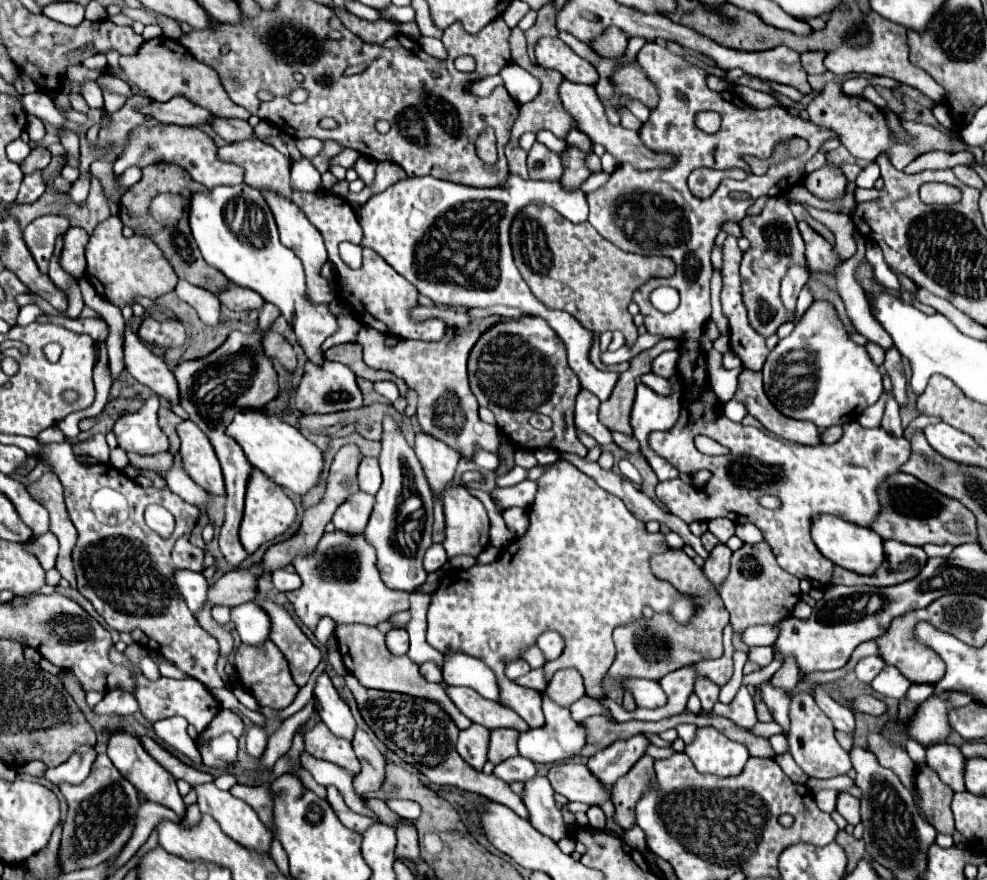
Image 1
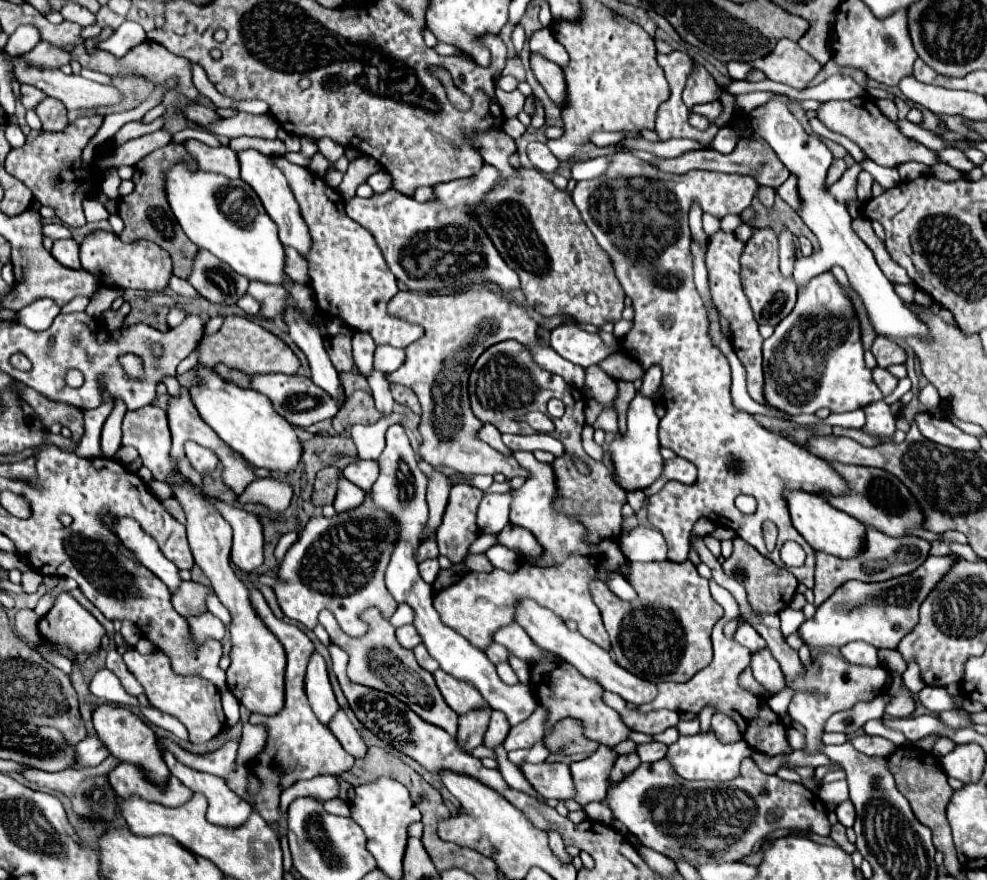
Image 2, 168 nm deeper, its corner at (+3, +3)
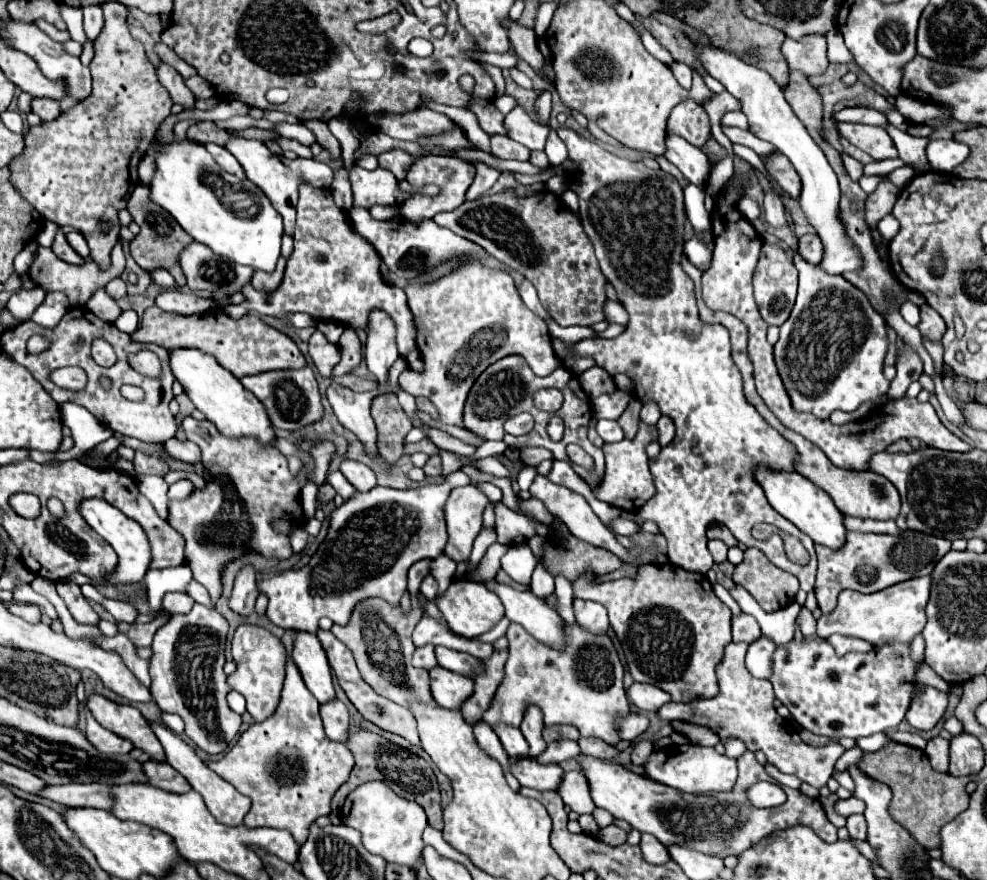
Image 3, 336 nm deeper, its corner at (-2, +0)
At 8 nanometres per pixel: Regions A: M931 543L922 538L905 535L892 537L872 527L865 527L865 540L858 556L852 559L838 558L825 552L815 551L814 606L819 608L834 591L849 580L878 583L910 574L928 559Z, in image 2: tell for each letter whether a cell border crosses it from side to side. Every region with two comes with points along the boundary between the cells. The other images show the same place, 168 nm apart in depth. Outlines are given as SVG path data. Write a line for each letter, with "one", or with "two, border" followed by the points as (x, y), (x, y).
A: one

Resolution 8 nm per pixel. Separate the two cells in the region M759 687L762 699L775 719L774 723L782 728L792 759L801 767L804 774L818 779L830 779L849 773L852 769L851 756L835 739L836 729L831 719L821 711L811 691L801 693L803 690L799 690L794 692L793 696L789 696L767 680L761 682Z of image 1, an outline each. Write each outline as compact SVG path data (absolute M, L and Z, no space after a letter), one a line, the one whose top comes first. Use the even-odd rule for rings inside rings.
M767 680L761 682L759 687L762 699L769 708L773 719L775 719L774 723L781 726L782 734L787 738L790 728L790 696L783 690L775 687L774 684L770 684Z
M796 691L793 696L790 696L790 728L786 740L792 759L809 777L830 779L838 775L847 775L852 769L849 752L843 749L835 739L836 729L831 719L821 711L811 691L801 693L802 691Z

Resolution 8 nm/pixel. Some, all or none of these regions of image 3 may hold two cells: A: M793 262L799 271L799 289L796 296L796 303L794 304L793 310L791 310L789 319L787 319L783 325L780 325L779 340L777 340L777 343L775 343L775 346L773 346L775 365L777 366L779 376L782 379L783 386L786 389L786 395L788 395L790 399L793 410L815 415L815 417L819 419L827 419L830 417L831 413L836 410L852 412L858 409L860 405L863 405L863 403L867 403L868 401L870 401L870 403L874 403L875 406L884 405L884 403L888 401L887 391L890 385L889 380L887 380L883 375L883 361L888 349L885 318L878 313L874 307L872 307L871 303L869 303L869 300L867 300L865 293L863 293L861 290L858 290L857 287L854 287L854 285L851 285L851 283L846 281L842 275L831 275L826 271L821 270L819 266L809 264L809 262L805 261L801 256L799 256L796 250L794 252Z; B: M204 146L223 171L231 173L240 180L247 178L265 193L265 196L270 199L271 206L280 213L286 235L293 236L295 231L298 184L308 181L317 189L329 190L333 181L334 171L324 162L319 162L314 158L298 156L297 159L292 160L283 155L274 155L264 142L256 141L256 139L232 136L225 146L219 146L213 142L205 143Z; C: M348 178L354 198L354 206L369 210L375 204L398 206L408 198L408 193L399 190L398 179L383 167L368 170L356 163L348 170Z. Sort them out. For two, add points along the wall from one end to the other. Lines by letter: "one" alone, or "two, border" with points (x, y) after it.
A: one
B: two, border (224, 146), (240, 165), (246, 177)
C: one

